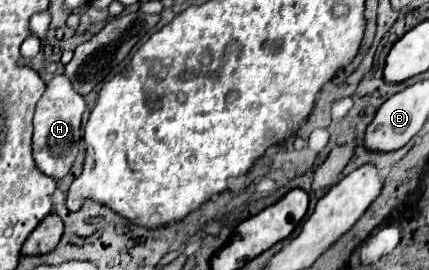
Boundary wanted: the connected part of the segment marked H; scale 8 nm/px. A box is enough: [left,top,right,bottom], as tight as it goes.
[32,74,86,180]

